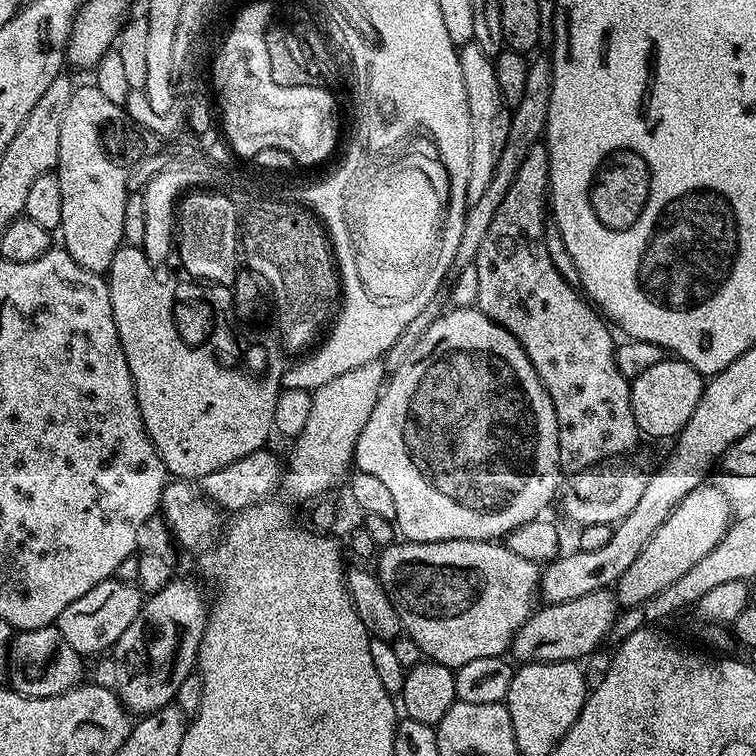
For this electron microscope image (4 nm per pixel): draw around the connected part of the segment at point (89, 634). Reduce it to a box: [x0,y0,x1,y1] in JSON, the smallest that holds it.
[54,579,142,658]

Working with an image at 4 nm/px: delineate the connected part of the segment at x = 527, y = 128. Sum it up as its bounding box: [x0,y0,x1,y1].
[453,57,552,266]

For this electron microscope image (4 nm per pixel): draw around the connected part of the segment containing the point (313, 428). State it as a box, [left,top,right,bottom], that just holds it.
[283,360,385,500]

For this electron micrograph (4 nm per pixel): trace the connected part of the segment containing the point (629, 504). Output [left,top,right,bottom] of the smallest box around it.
[559,458,648,528]

